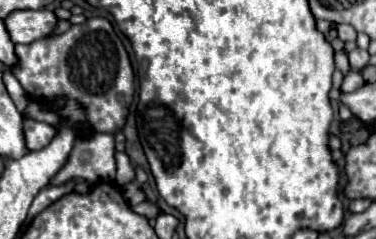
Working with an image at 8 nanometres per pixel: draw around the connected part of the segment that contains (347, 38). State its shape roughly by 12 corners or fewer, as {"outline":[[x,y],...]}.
{"outline":[[335,24],[337,38],[353,42],[357,36],[349,24]]}

